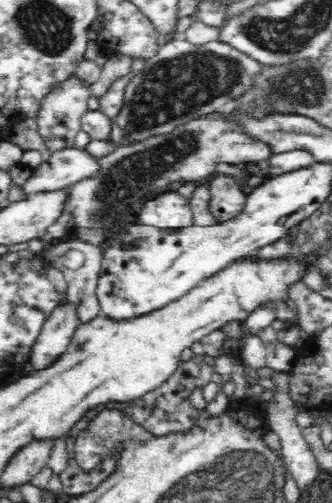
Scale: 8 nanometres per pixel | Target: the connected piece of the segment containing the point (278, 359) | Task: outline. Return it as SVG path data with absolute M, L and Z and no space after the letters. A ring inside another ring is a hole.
M263 327L258 334L267 346L266 365L276 372L289 373L293 367L298 350L277 339L277 331L273 327Z

